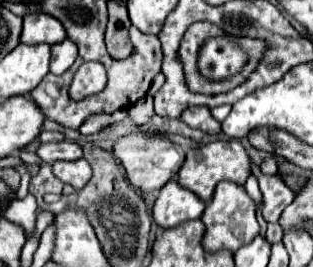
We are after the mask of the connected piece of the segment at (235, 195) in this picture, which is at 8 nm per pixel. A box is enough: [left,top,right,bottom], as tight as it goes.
[203,181,259,251]

